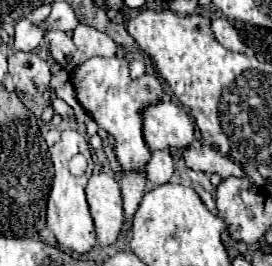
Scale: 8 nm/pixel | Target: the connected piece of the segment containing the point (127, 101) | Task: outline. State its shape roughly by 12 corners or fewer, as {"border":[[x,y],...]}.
{"border":[[92,58],[72,72],[78,102],[116,138],[126,228],[150,150],[140,112],[162,98],[152,72]]}

